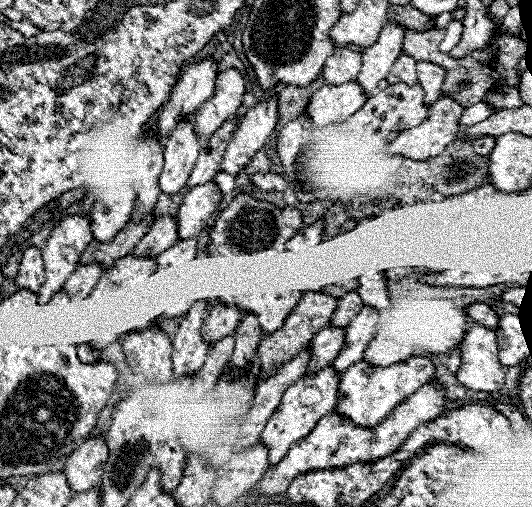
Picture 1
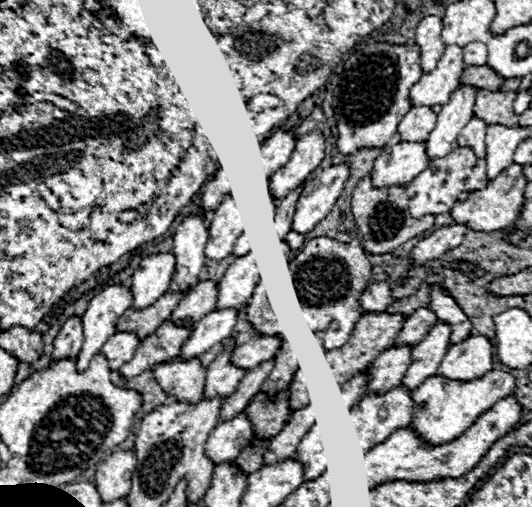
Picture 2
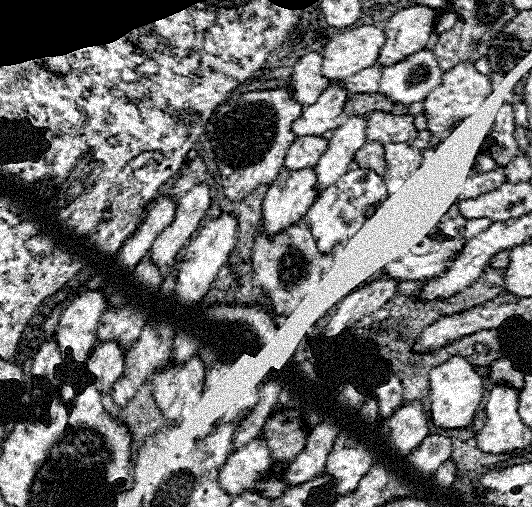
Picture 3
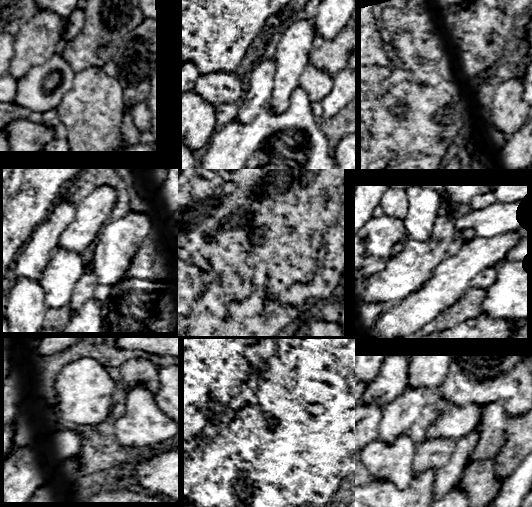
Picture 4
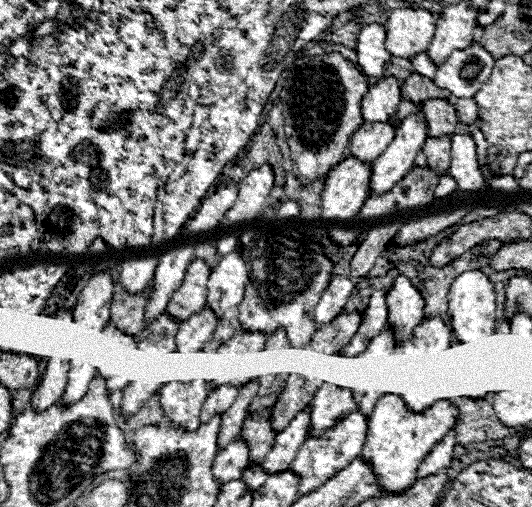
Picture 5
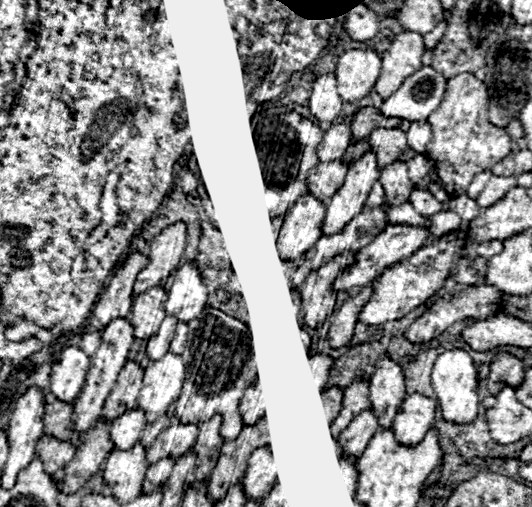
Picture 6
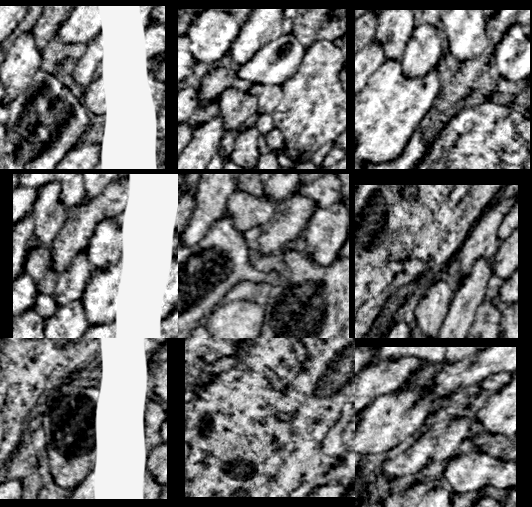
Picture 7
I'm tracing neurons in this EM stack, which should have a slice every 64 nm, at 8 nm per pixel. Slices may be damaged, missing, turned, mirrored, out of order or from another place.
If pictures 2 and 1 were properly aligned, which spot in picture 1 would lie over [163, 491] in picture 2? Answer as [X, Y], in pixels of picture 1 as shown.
[130, 490]

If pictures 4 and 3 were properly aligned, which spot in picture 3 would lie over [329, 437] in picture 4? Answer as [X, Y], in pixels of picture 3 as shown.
[74, 96]

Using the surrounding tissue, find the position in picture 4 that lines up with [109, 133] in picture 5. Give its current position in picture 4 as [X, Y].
[268, 194]

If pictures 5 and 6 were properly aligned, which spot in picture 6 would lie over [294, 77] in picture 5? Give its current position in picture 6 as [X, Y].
[256, 129]

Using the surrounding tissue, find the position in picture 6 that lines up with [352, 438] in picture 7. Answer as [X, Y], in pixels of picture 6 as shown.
[124, 191]

